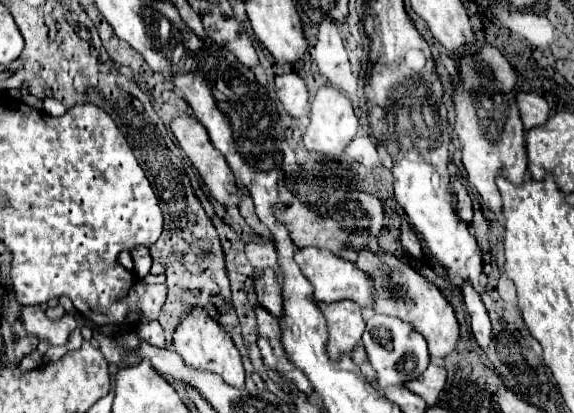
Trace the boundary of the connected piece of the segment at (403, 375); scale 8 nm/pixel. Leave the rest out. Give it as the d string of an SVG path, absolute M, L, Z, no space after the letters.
M373 314L367 320L367 328L363 332L363 346L367 350L371 366L377 370L379 376L379 390L385 390L393 384L405 384L407 380L413 380L425 372L429 366L429 352L427 342L409 322L403 322L397 316L385 316L385 314Z

